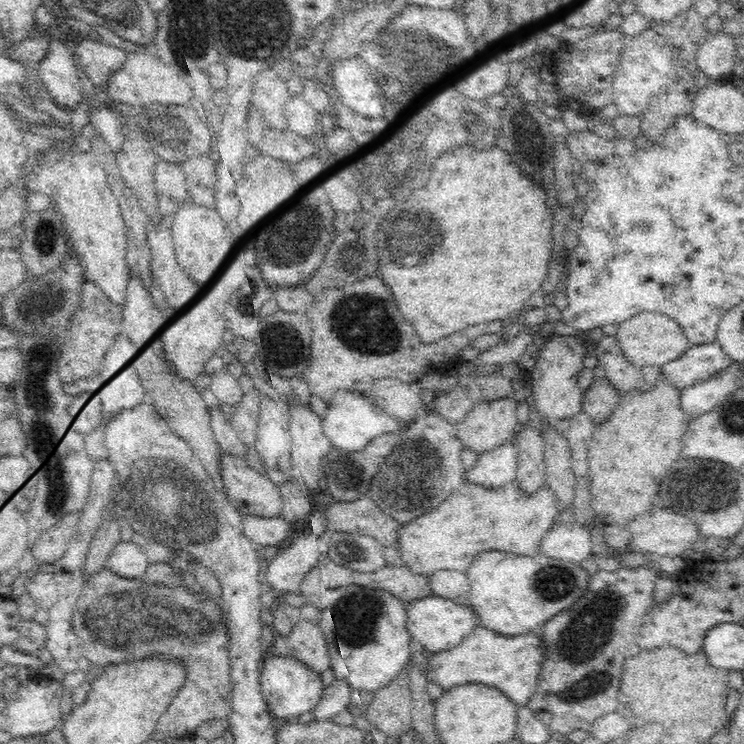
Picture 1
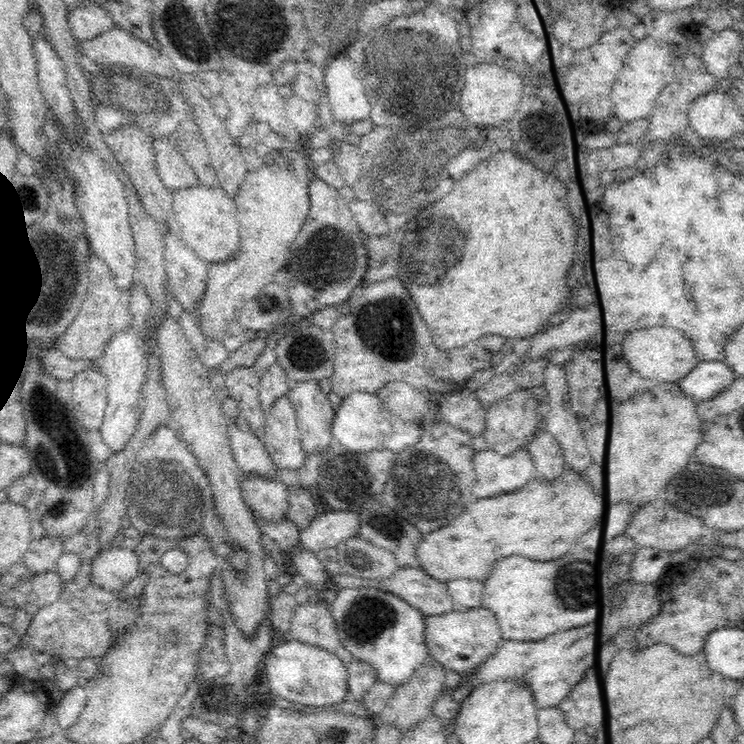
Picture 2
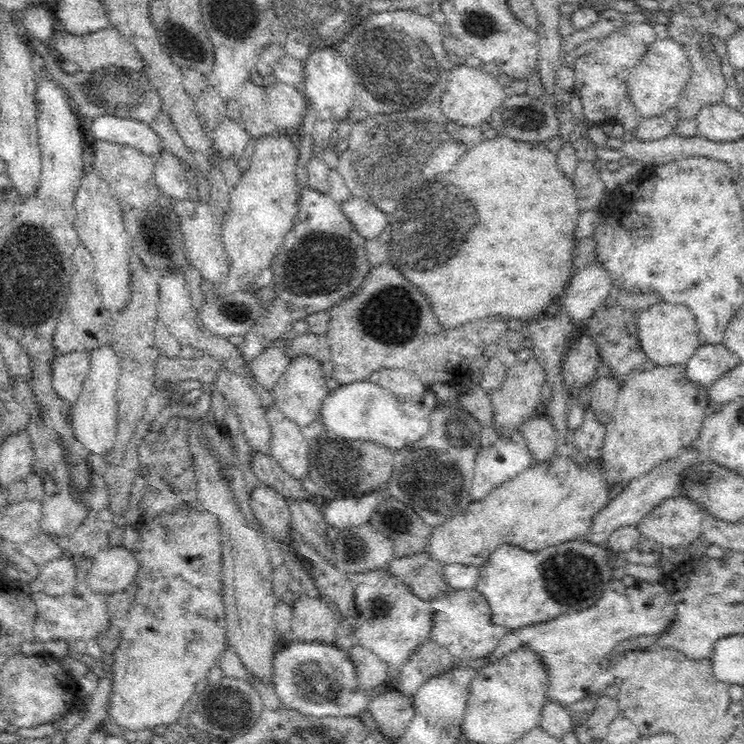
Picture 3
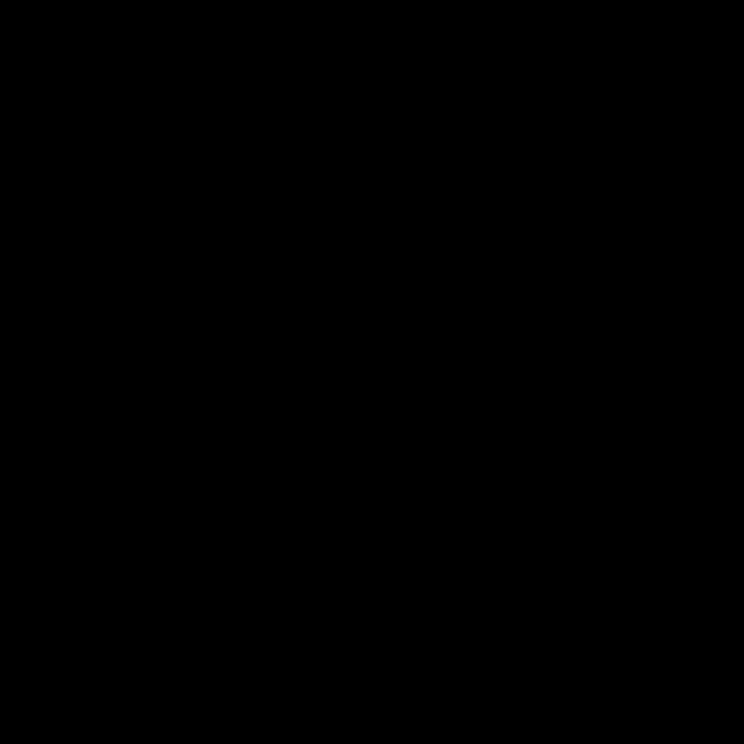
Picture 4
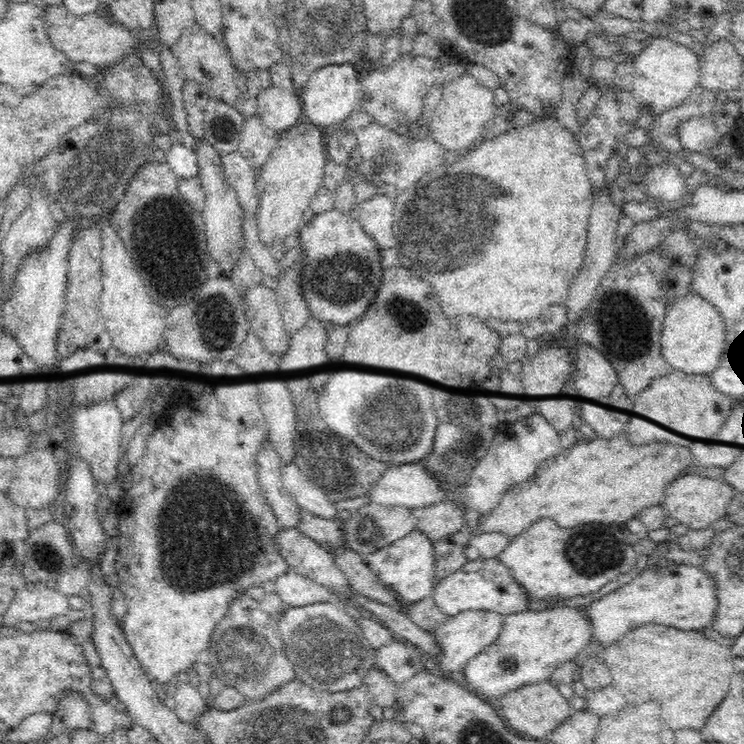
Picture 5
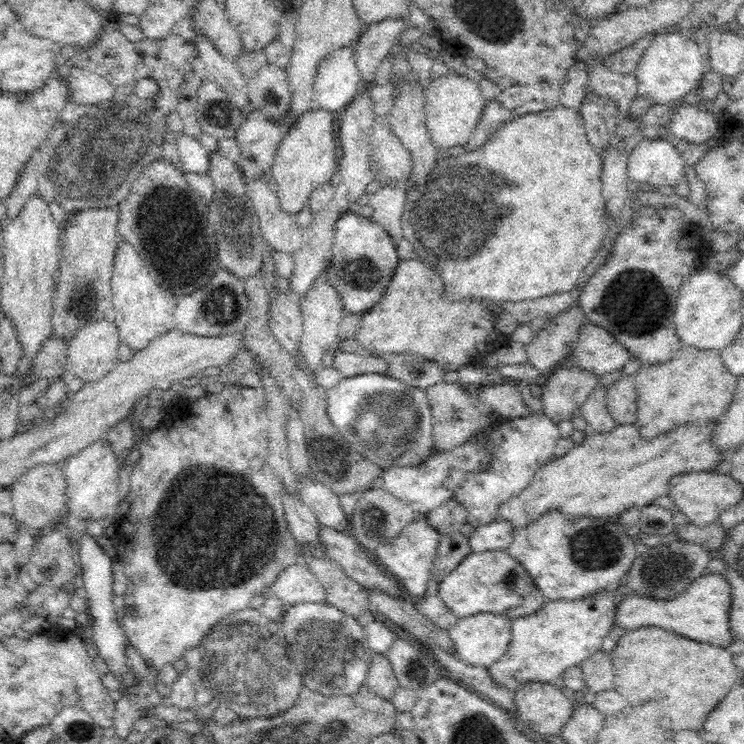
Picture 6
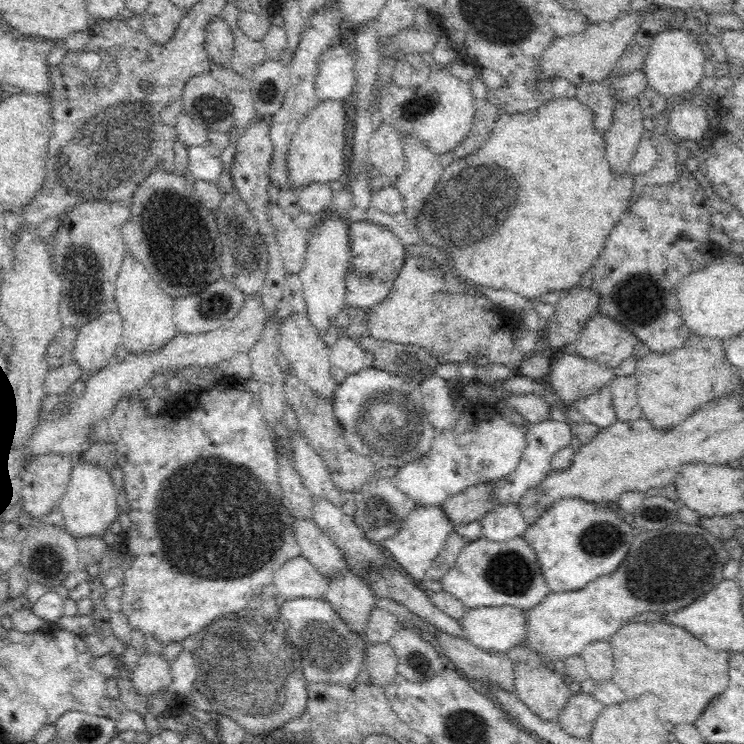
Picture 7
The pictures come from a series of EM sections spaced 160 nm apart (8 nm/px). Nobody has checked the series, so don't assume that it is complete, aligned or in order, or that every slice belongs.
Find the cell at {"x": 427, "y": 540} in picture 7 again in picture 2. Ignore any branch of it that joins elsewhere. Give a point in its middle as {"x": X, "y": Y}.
{"x": 378, "y": 628}

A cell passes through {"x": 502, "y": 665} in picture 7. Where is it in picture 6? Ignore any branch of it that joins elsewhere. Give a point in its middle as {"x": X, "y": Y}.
{"x": 402, "y": 612}

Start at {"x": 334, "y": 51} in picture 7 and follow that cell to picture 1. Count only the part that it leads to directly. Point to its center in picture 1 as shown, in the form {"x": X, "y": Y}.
{"x": 354, "y": 80}

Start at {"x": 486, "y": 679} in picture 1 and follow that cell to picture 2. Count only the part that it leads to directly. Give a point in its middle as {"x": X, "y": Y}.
{"x": 552, "y": 666}

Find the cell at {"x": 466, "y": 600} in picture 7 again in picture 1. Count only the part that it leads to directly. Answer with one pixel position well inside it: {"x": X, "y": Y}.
{"x": 440, "y": 625}

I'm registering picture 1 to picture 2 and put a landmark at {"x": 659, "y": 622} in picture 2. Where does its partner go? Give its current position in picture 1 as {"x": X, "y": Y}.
{"x": 666, "y": 617}

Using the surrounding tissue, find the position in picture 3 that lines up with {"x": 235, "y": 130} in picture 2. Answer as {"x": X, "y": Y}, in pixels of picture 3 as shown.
{"x": 219, "y": 125}

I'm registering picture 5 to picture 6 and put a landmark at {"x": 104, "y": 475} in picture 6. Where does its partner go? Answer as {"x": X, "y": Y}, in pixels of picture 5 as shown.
{"x": 103, "y": 456}

